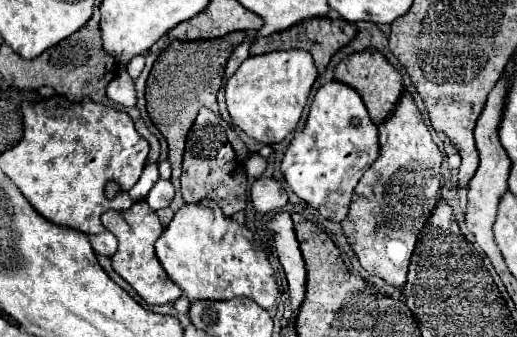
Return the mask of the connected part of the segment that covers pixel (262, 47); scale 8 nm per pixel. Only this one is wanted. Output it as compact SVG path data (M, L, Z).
M312 18L312 20L304 20L284 32L276 32L272 36L266 36L266 38L256 38L250 46L250 56L256 56L256 54L266 54L266 52L274 52L274 50L292 50L292 48L300 48L300 50L306 50L312 54L314 58L314 64L318 68L318 72L322 74L330 62L330 58L342 48L346 46L354 36L356 36L358 28L356 24L350 24L346 20L330 20L330 18Z

